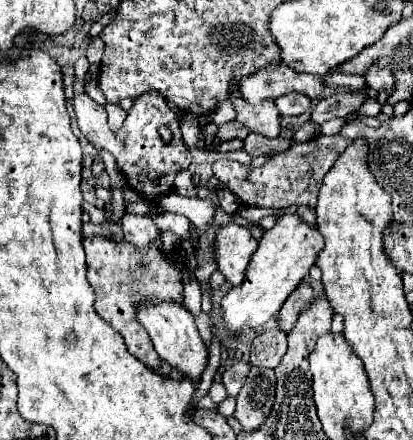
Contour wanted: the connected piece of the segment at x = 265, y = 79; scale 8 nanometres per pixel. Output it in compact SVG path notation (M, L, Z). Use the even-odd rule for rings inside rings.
M285 64L267 66L265 70L241 80L241 94L251 104L259 104L261 100L277 98L289 92L301 92L311 100L317 100L323 88L323 76L295 72Z

